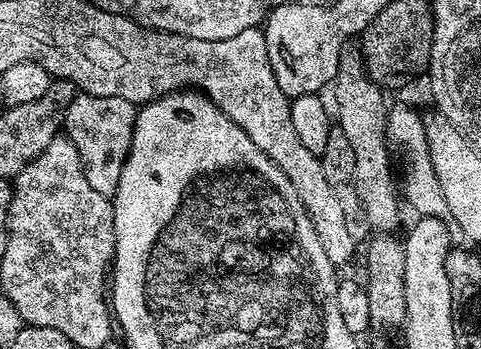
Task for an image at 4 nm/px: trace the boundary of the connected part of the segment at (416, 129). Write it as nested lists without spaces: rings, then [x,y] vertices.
[[[393,104],[388,110],[388,140],[404,152],[404,181],[402,177],[402,197],[417,210],[422,217],[442,219],[446,223],[446,231],[450,231],[453,243],[465,240],[462,227],[450,215],[450,207],[446,207],[446,195],[442,195],[442,187],[438,184],[438,175],[434,175],[434,163],[430,163],[430,147],[426,143],[426,127],[421,110],[411,109],[408,105]]]

